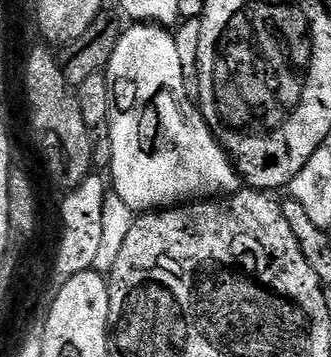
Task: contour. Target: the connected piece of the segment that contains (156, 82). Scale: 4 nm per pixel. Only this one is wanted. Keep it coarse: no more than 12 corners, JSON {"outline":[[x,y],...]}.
{"outline":[[168,27],[105,69],[111,188],[134,214],[242,191]]}

